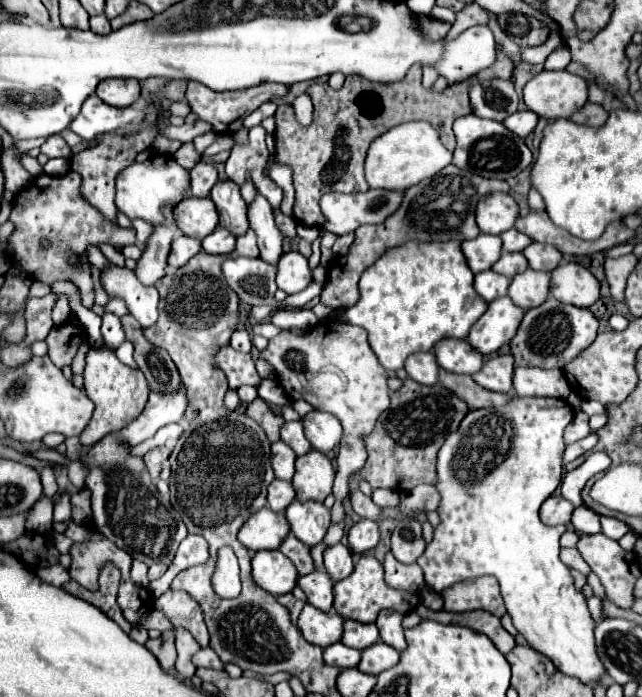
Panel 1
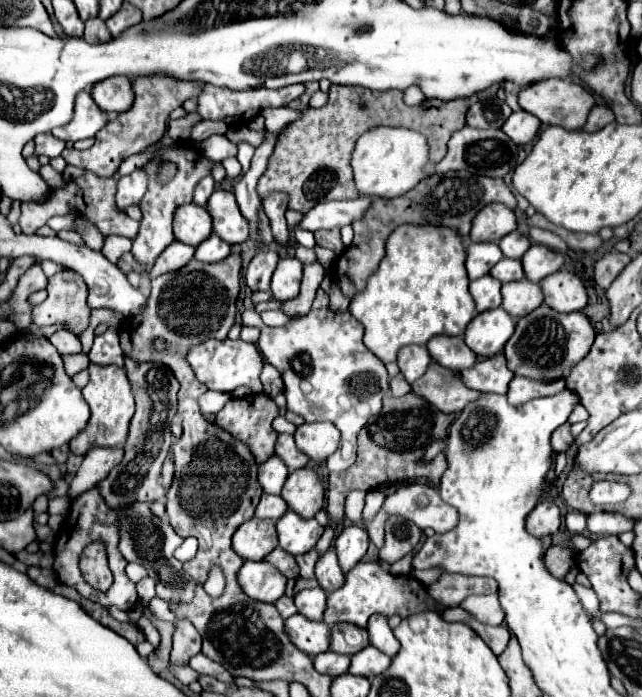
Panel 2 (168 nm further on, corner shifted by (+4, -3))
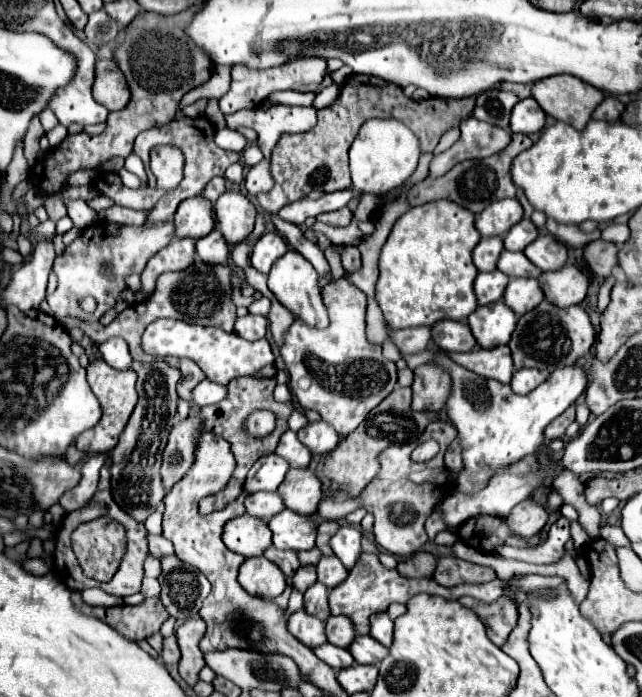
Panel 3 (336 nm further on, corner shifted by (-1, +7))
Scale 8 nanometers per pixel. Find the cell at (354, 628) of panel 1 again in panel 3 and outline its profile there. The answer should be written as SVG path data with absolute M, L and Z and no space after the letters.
M346 615L330 617L330 619L326 621L326 637L328 637L330 643L346 649L346 647L356 639L354 623L352 623Z

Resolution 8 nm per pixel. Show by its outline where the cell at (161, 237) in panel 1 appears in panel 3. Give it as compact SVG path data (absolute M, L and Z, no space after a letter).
M178 117L178 119L170 121L170 123L164 125L164 127L154 127L154 129L150 129L150 131L142 131L142 133L136 137L134 153L136 153L136 155L144 161L144 165L146 165L148 187L154 187L154 185L156 185L156 179L154 179L150 167L148 167L148 153L150 153L152 147L164 145L164 143L166 143L166 145L170 143L170 145L176 145L176 147L182 149L184 159L186 159L184 179L180 181L180 185L178 185L176 189L164 193L164 195L158 199L158 203L154 205L154 209L148 213L148 219L146 219L144 227L154 227L154 225L160 225L160 223L164 223L164 221L172 221L172 217L174 217L174 213L176 213L176 207L178 207L184 199L200 195L202 189L204 189L204 185L206 185L212 177L224 175L226 167L232 165L232 163L236 163L238 157L240 157L238 153L220 149L220 147L214 143L214 127L212 127L212 123L210 123L206 117L194 117L194 119L190 119L190 117Z

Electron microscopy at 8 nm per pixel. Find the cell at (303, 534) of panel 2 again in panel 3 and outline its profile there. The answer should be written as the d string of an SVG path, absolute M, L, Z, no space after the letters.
M284 509L268 521L274 533L274 545L278 549L312 549L316 545L316 521L312 517L304 517L294 513L292 509Z

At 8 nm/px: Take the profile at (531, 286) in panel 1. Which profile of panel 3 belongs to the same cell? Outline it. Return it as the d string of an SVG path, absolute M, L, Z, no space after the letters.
M534 277L512 279L506 287L506 293L504 293L504 303L510 309L514 309L514 313L518 317L524 315L526 311L534 309L542 299L544 299L544 293L540 289L538 279L534 279Z

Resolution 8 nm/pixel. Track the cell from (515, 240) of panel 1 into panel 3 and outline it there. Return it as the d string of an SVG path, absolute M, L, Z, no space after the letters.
M522 219L504 237L504 247L508 251L524 251L538 237L538 229L530 219Z

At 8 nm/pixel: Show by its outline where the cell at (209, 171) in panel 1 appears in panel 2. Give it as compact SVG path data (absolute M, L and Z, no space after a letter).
M205 177L205 179L201 179L201 183L195 187L195 203L197 205L201 205L201 207L205 207L207 205L207 199L209 199L209 195L215 191L215 181L213 181L213 177Z

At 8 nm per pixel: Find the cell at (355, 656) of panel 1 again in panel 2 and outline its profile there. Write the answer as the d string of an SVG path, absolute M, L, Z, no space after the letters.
M325 651L325 653L319 653L313 659L313 663L315 663L317 671L321 671L323 675L339 677L341 673L345 673L349 669L351 657L349 655L339 655L339 653L333 653L333 651Z

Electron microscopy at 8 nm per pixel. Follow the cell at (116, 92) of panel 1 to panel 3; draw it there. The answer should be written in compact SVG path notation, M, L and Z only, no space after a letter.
M102 59L96 63L96 81L94 81L94 99L104 105L108 111L124 109L130 101L130 89L126 85L126 79L122 77L122 71L118 71L118 63L114 59Z

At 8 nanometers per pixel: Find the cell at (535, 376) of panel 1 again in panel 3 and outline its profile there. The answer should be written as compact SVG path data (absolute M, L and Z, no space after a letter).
M518 369L514 375L512 375L512 391L518 393L518 395L526 395L530 393L532 389L536 389L542 381L546 381L550 377L548 371L542 371L542 369Z

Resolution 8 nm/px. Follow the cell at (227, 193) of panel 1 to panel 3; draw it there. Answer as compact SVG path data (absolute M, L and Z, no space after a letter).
M226 191L214 203L216 229L226 237L228 243L242 243L254 229L256 207L254 203L236 191Z

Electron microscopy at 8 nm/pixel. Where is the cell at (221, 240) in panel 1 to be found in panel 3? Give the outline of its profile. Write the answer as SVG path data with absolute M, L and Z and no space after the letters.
M214 229L210 235L196 241L196 253L202 261L206 261L210 265L218 265L218 263L228 261L230 247L228 247L226 239L222 237L222 233L218 233L218 229Z

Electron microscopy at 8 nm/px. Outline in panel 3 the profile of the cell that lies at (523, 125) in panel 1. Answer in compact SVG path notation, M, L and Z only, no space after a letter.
M528 97L514 105L510 117L510 131L524 135L538 133L544 127L544 121L546 121L546 113L532 97Z

